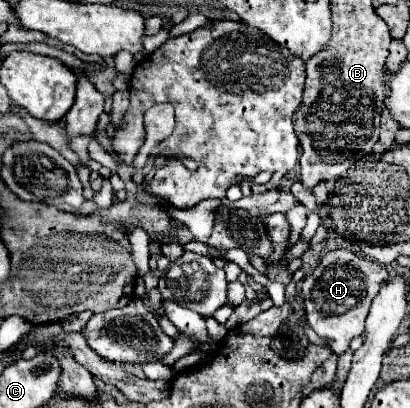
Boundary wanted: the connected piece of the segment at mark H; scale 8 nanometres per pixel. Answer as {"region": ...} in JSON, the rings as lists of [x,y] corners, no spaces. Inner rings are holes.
{"region":[[[350,249],[330,251],[322,257],[320,265],[304,279],[302,297],[306,323],[322,337],[334,353],[344,353],[350,341],[364,333],[364,321],[368,317],[368,307],[378,295],[382,283],[390,277],[388,269],[370,257],[362,257]]]}

